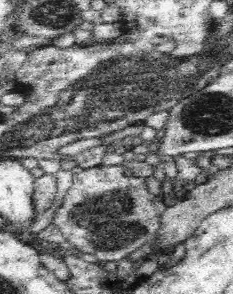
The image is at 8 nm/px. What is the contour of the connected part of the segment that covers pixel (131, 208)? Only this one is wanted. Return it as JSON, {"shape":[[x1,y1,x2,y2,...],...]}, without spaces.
{"shape":[[100,164,73,175,72,184,62,204,56,209,53,222,58,232,80,253,93,253,98,261,118,262,153,238,153,235,160,229,160,215,166,209,163,196,150,193,144,178,127,172,122,164,113,166]]}

